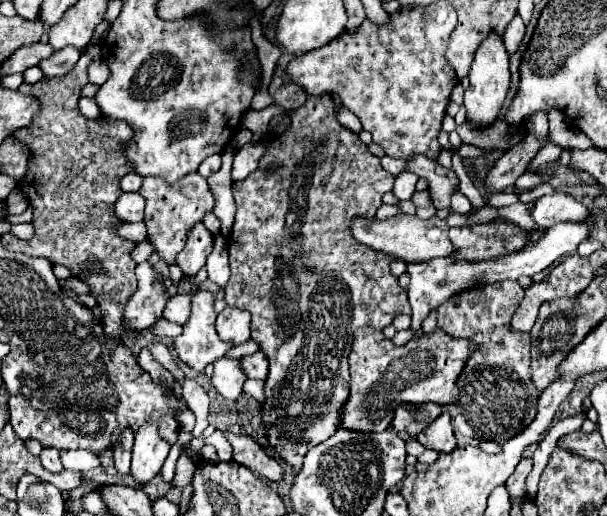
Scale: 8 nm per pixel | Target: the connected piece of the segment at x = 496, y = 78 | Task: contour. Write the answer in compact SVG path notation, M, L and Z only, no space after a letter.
M489 32L489 36L485 36L483 44L479 44L475 52L475 58L469 70L469 88L465 90L465 102L463 102L463 106L467 108L467 118L477 128L489 126L497 118L509 90L509 80L511 80L509 56L507 56L503 38L497 32Z

